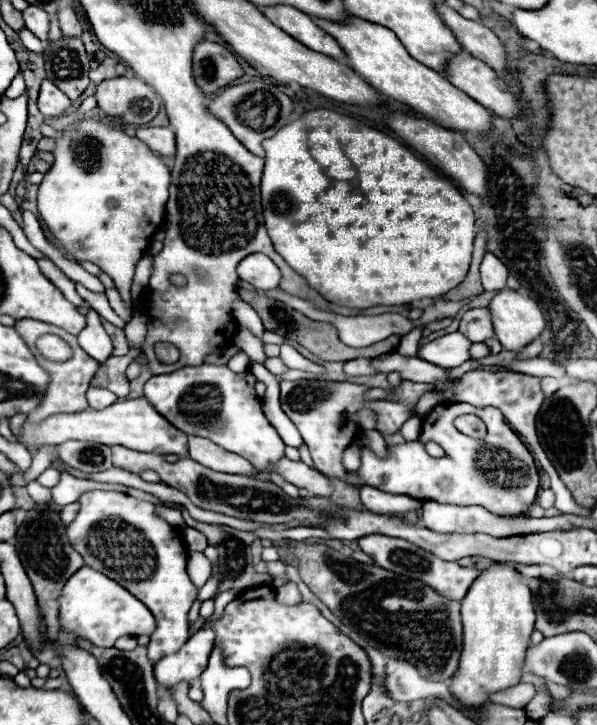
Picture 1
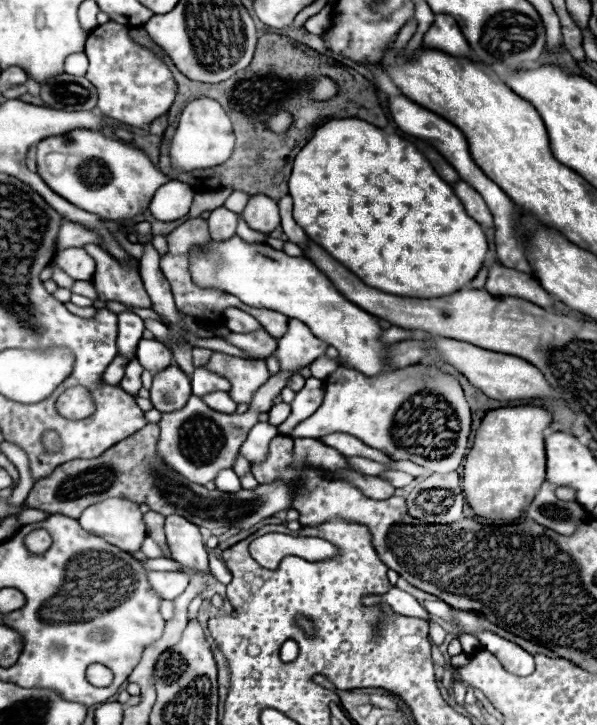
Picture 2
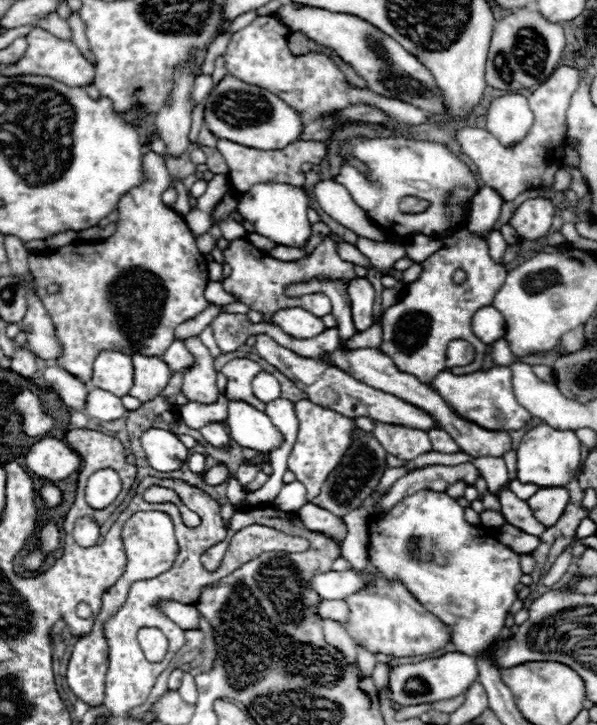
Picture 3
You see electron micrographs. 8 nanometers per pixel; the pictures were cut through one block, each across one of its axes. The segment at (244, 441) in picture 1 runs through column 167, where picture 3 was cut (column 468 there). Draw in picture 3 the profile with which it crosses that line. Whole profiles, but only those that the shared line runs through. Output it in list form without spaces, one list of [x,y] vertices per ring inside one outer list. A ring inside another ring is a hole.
[[[492,366],[490,370],[480,370],[474,374],[456,376],[452,372],[440,372],[432,380],[432,388],[462,416],[490,430],[520,430],[532,418],[530,412],[518,404],[512,390],[512,370],[508,366]]]

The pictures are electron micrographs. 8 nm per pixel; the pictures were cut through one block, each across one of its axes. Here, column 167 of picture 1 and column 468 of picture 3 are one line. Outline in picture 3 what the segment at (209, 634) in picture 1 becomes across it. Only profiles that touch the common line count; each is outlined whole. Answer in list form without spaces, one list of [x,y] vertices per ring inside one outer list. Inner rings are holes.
[[[448,652],[440,658],[422,660],[416,664],[402,664],[390,668],[390,688],[392,698],[402,706],[416,706],[416,704],[432,704],[438,700],[454,698],[470,688],[472,682],[476,682],[478,670],[476,660],[472,656],[460,654],[460,652]]]

